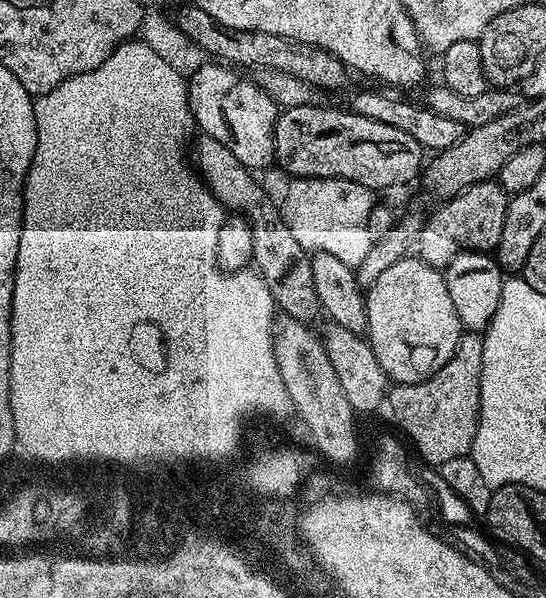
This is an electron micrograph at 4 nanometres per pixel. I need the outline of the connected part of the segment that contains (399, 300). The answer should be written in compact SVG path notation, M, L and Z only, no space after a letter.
M407 256L396 260L365 291L366 329L368 341L376 360L391 383L407 386L423 382L432 377L456 352L462 339L464 328L460 316L456 316L456 307L448 296L448 284L445 273L437 266L429 266L423 258Z

